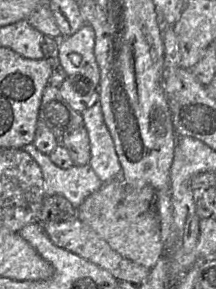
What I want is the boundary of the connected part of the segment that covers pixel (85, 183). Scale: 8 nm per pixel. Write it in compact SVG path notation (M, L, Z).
M33 143L25 145L22 149L30 154L39 165L46 196L62 195L75 208L78 208L89 195L99 190L103 184L89 163L63 169L55 165L49 156L39 151Z

